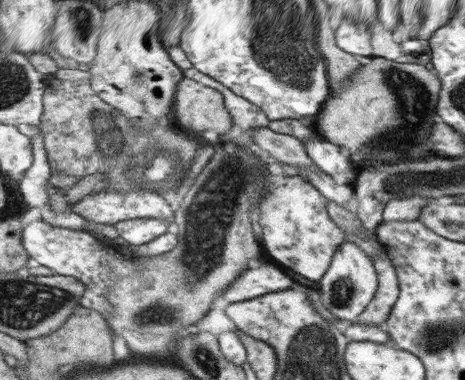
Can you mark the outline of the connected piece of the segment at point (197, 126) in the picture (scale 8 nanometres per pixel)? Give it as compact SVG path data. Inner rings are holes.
M183 78L175 93L177 128L200 133L212 129L218 135L229 131L231 116L223 105L222 95L196 81Z

